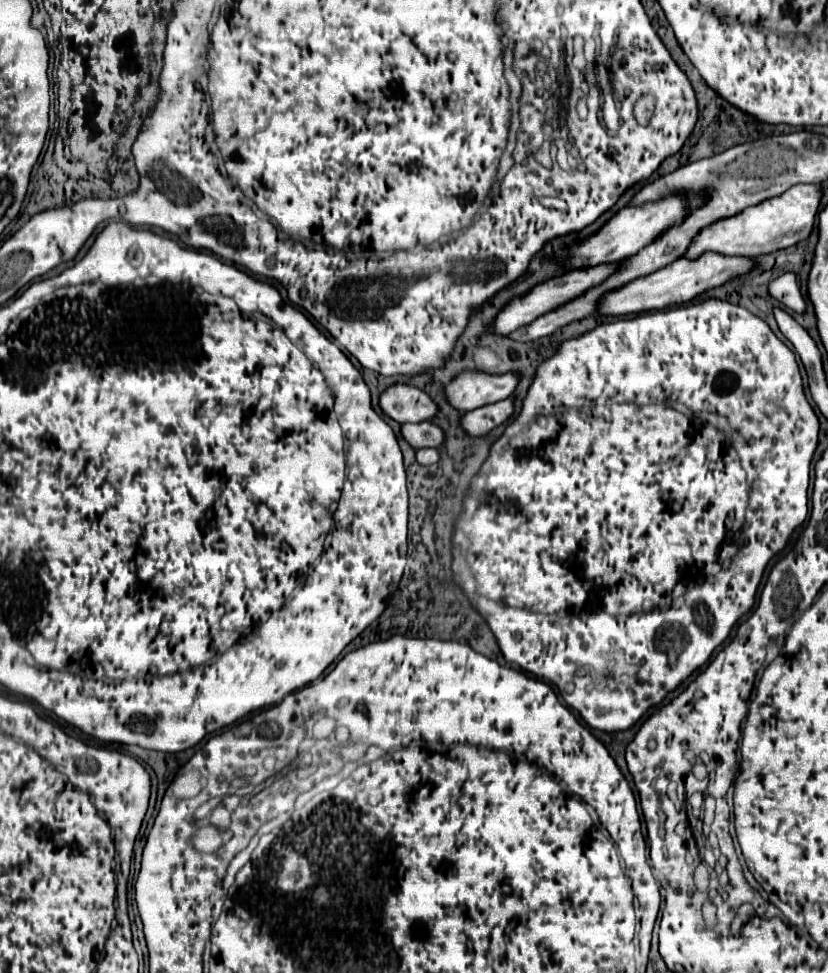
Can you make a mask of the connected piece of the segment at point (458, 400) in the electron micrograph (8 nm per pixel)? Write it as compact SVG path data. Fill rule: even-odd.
M478 371L460 373L456 379L444 385L448 403L460 411L472 411L486 403L496 403L510 397L520 381L518 371L504 375L488 375Z

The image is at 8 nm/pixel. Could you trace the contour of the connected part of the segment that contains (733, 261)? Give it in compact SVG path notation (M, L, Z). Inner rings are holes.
M706 253L704 257L696 257L696 259L680 257L678 261L674 261L672 265L668 265L656 273L642 277L642 279L634 279L628 285L604 295L600 301L600 307L598 307L598 315L644 313L644 311L658 311L658 309L664 309L670 305L688 303L714 287L720 287L736 277L748 275L754 267L756 267L756 261L752 257L742 257L742 255L732 257L732 255L720 255L720 253Z

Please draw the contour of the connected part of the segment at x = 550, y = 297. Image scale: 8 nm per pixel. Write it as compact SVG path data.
M604 263L604 267L576 269L562 277L552 277L550 281L536 285L526 297L522 297L522 299L516 297L516 299L512 299L512 303L506 305L506 309L496 317L492 331L500 333L500 335L510 335L512 331L516 331L516 327L524 327L524 325L532 323L532 319L538 319L540 315L544 315L546 311L554 311L556 307L560 307L560 303L568 303L568 299L576 299L576 295L582 295L584 291L588 291L588 287L596 287L596 283L600 283L600 279L604 279L604 275L608 275L608 271L612 271L612 267L616 267L616 263Z

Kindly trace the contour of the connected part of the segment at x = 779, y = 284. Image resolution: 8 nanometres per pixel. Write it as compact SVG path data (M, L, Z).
M786 271L772 281L772 299L780 301L784 307L788 307L794 313L806 311L806 299L798 287L796 273L792 271Z

